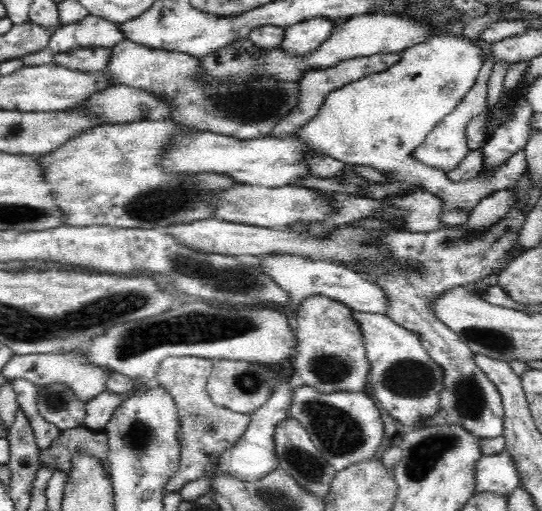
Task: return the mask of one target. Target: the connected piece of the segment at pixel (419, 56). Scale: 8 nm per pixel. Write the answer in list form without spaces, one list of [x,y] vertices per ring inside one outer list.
[[[436,36],[423,43],[415,44],[402,52],[400,60],[388,67],[388,70],[365,76],[330,92],[318,114],[294,135],[300,137],[310,147],[318,149],[345,165],[357,164],[375,168],[378,172],[387,174],[390,182],[415,184],[440,197],[444,201],[444,210],[440,214],[440,227],[466,225],[470,211],[483,198],[490,196],[493,192],[510,189],[517,178],[522,173],[526,173],[525,149],[512,154],[496,170],[480,171],[476,178],[466,180],[466,182],[452,182],[444,171],[420,162],[414,158],[412,152],[426,140],[428,134],[444,116],[454,112],[454,108],[462,102],[464,95],[474,86],[483,62],[480,47],[464,36]]]

